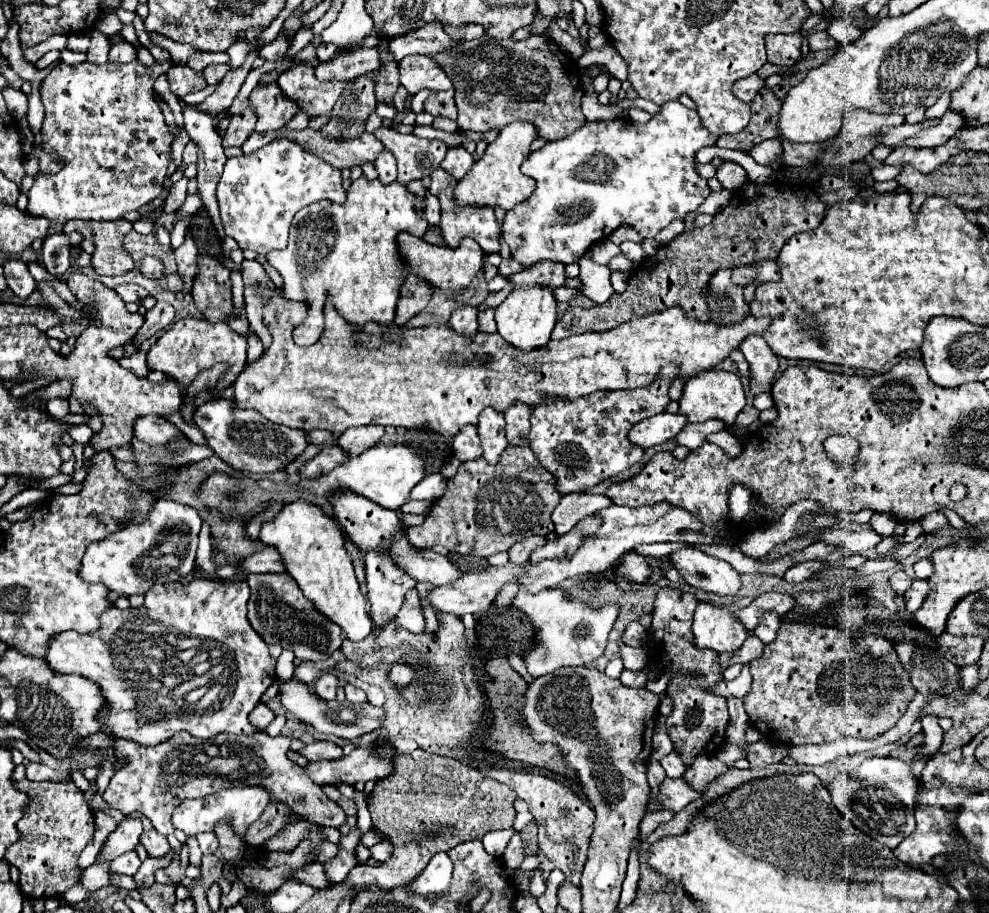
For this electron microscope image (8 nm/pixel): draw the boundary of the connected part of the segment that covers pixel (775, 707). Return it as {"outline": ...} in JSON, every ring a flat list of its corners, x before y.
{"outline":[[783,622,777,638,765,646,763,656,751,662,751,678,751,692,743,698,749,722,763,732,767,740,777,738,777,742,787,746,833,742,839,736,875,738,897,724,915,696,907,670,885,638,795,622]]}

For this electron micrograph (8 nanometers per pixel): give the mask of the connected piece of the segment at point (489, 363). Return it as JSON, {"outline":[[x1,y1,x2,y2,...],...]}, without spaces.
{"outline":[[259,288,259,292,269,296,269,302,263,308,263,324,269,328,273,342,269,350,247,370,243,370,235,380,233,390,237,396,237,408,253,408,267,420,273,420,275,424,285,424,289,428,321,428,335,436,343,434,351,426,381,424,407,430,417,428,441,434,445,438,453,438,463,426,477,426,483,408,495,408,497,412,505,412,517,402,535,408,543,402,545,396,573,402,597,390,633,390,653,384,663,366,677,366,679,378,689,380,721,364,725,358,729,358,733,350,739,348,739,344,747,336,761,336,771,324,769,316,755,318,749,314,739,322,717,326,713,322,699,322,697,318,689,318,683,308,675,306,647,318,631,320,623,326,617,326,615,330,577,334,557,342,551,340,539,350,519,354,513,346,507,346,507,342,503,342,499,334,475,334,475,338,463,338,455,334,449,324,407,330,399,330,397,326,367,324,363,330,357,332,351,330,351,324,343,322,339,314,335,314,333,306,325,306,327,326,323,336,313,346,301,348,295,346,291,330,303,320,303,314,307,314,307,306,303,306,303,302,287,302,281,290,269,292,267,288]]}

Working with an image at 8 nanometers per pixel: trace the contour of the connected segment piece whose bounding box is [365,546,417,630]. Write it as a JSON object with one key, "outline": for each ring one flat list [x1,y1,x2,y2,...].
{"outline":[[373,548,365,554,367,570,367,598,371,602,369,616,373,620,373,630,387,626,399,612,403,596,407,590,415,588,415,578,401,570,385,550]]}

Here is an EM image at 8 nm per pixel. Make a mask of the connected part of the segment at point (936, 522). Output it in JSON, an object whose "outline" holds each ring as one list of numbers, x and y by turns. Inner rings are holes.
{"outline":[[933,512,933,514,927,514,927,518,921,522,921,526,923,526,923,530,929,534,929,532,937,532,937,530,941,530,943,526,947,526,949,524,949,520,947,520,947,516,943,514,943,512]]}

